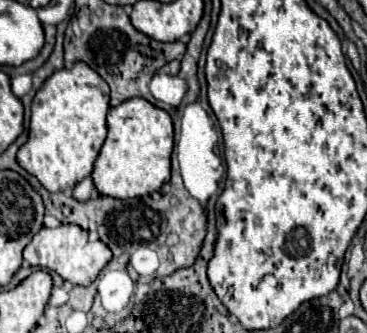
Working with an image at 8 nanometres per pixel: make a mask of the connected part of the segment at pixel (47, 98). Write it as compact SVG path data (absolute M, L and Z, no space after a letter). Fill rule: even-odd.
M76 61L68 69L54 71L32 99L28 141L16 155L20 167L34 175L48 191L72 189L80 179L88 177L106 139L108 99L108 83L88 63Z

